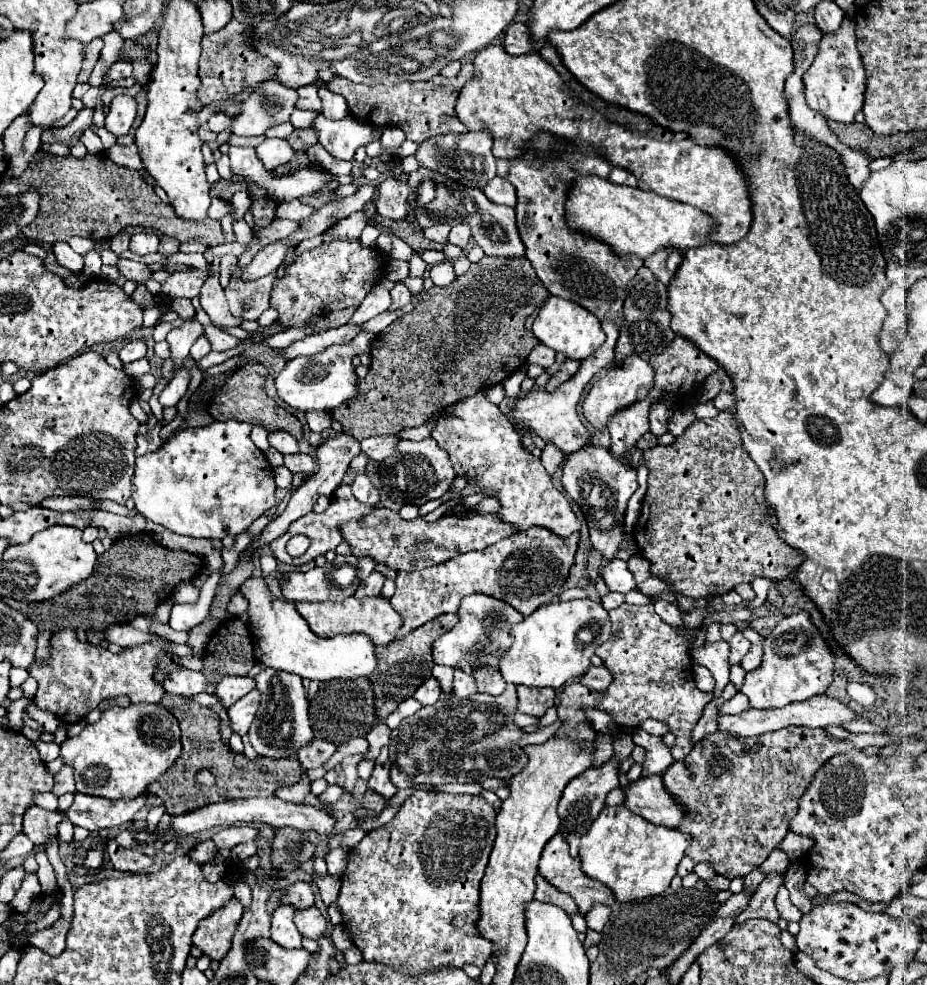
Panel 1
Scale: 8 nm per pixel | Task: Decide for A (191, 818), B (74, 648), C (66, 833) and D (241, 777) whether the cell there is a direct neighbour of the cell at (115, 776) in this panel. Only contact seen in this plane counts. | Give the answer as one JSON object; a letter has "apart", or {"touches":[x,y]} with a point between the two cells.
{"A":"apart","B":{"touches":[146,702]},"C":"apart","D":{"touches":[180,742]}}

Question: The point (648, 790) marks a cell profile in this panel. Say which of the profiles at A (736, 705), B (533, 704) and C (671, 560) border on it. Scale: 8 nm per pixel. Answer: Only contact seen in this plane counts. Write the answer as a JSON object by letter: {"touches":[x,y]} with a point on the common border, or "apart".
{"A":"apart","B":"apart","C":"apart"}

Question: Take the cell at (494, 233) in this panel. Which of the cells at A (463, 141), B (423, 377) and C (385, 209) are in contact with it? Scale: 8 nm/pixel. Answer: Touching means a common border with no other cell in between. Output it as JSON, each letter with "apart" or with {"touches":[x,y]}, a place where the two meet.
{"A":{"touches":[451,178]},"B":{"touches":[505,256]},"C":{"touches":[408,195]}}

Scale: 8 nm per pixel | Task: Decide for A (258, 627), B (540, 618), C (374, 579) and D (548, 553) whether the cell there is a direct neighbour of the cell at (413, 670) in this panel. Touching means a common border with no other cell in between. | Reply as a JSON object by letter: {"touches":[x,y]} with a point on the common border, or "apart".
{"A":{"touches":[376,662]},"B":"apart","C":"apart","D":{"touches":[424,623]}}

